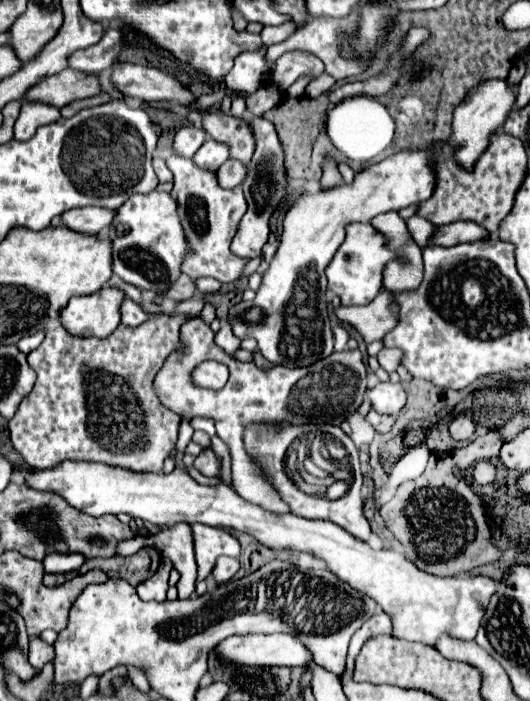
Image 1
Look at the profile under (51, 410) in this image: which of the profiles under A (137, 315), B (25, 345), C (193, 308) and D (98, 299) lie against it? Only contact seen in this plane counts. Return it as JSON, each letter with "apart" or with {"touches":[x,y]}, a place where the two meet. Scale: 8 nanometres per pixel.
{"A":{"touches":[136,325]},"B":{"touches":[39,344]},"C":{"touches":[180,314]},"D":{"touches":[86,336]}}

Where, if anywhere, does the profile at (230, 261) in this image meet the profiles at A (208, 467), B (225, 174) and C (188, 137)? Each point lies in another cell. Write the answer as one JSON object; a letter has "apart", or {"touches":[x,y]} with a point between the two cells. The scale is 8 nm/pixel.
{"A":"apart","B":{"touches":[224,187]},"C":{"touches":[181,155]}}

